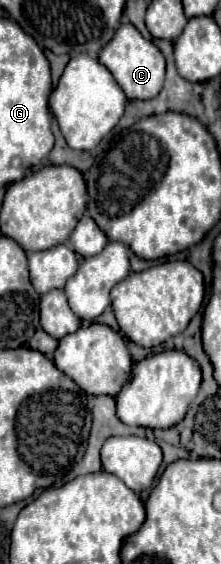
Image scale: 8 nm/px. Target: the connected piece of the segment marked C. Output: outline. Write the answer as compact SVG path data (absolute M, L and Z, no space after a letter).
M124 22L114 38L102 48L98 60L112 72L128 98L154 98L164 84L164 56L152 40L146 40L130 22Z

